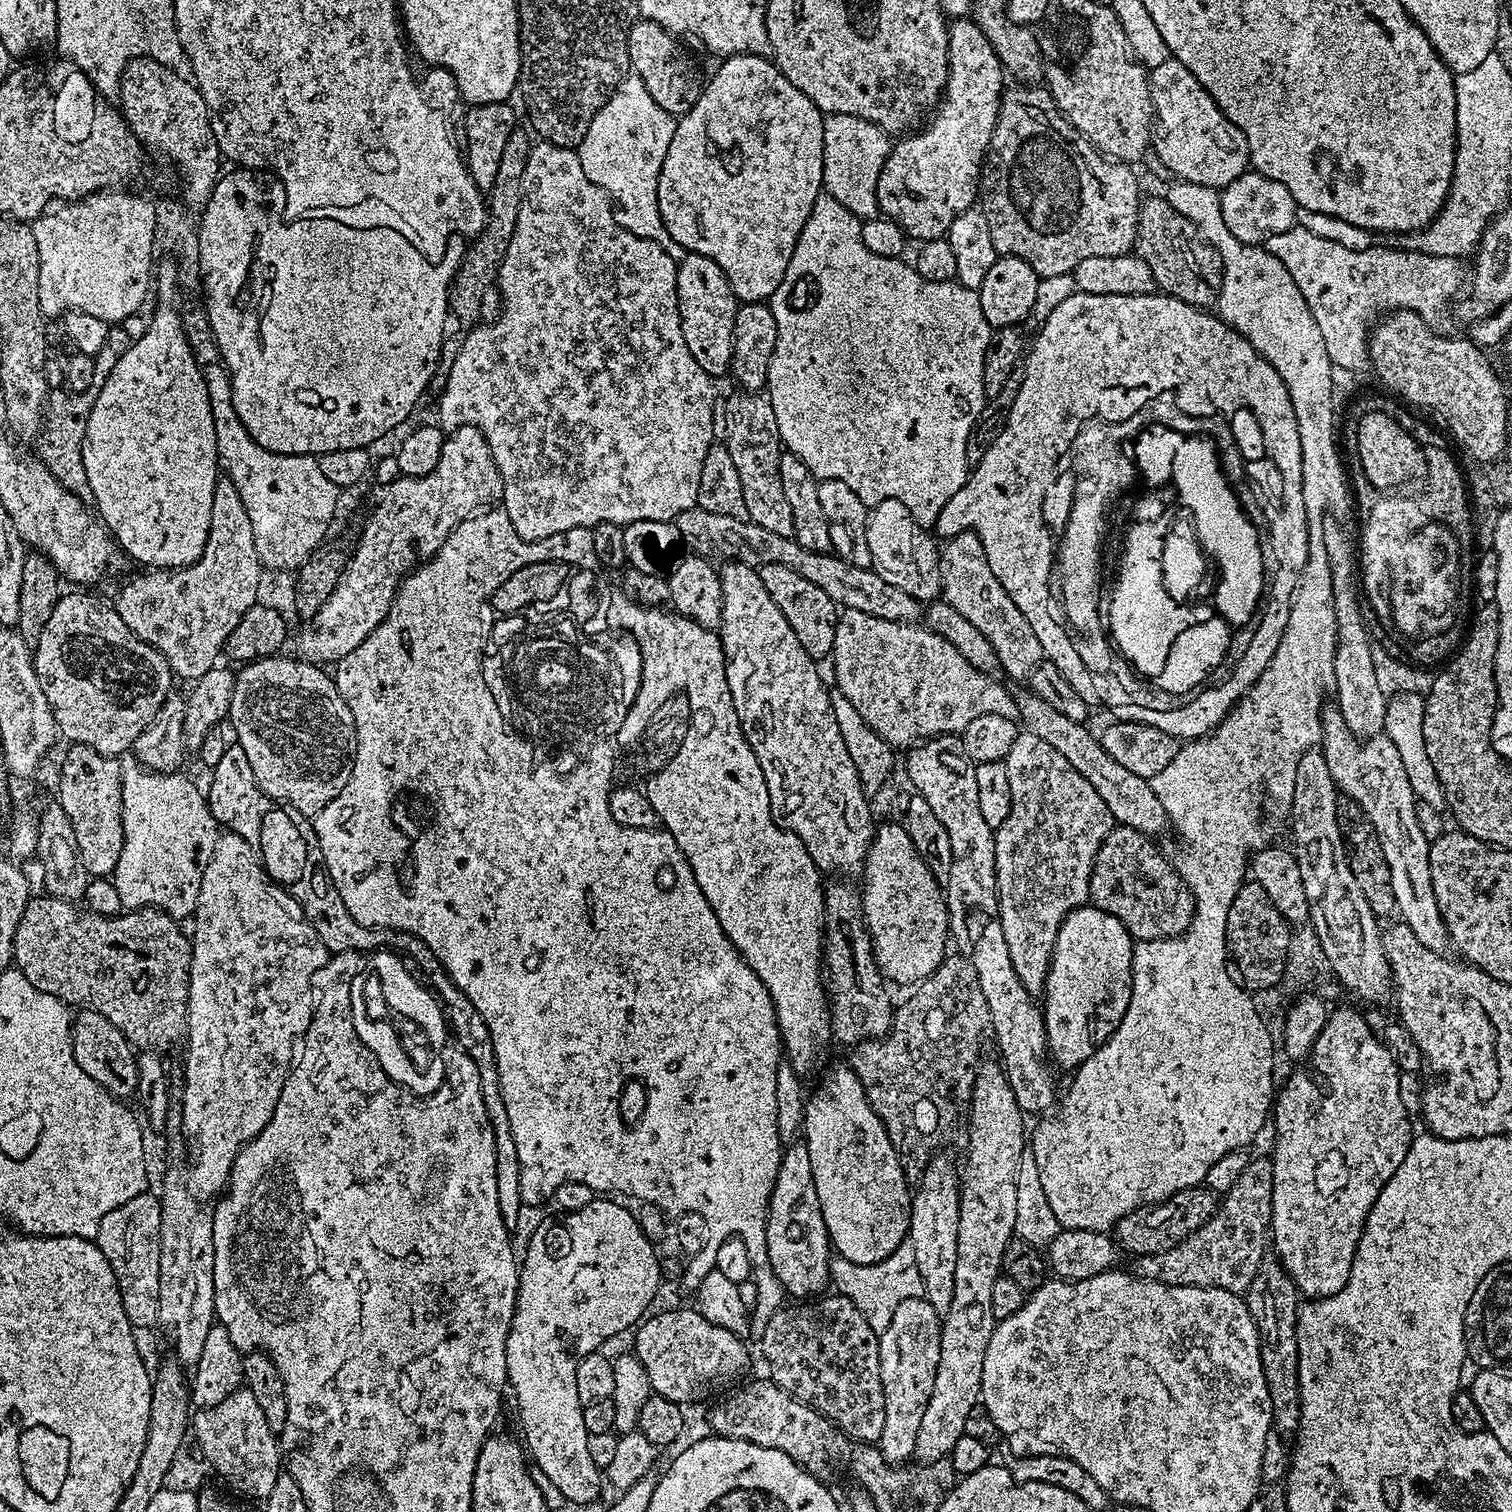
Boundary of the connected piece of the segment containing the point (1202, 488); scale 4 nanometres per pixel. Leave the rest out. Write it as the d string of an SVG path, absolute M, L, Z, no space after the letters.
M1163 426L1156 433L1159 440L1157 450L1140 446L1140 468L1144 468L1146 474L1148 468L1160 468L1160 456L1176 456L1176 464L1172 464L1172 468L1176 468L1176 478L1182 478L1178 470L1182 470L1184 464L1184 500L1192 504L1192 512L1196 512L1196 520L1200 520L1200 536L1204 536L1204 544L1208 544L1208 548L1220 556L1220 564L1224 564L1224 572L1220 575L1220 608L1224 608L1224 612L1220 618L1227 624L1232 620L1253 623L1265 590L1266 553L1259 544L1257 525L1240 507L1240 501L1224 475L1218 449L1211 439Z

